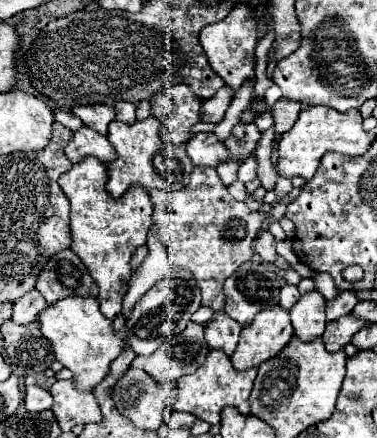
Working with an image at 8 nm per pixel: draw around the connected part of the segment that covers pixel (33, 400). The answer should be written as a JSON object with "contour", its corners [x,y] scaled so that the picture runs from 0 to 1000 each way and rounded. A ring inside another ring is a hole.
{"contour":[[[85,879],[85,884],[69,884],[69,906],[64,906],[64,925],[80,943],[101,943],[101,938],[122,938],[138,929],[138,902],[133,893],[101,884],[101,879]]]}

